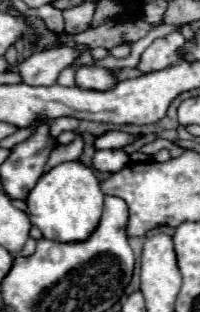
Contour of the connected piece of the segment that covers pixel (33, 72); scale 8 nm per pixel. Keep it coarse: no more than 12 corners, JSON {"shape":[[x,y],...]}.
{"shape":[[84,44],[40,50],[20,64],[30,86],[52,86]]}

